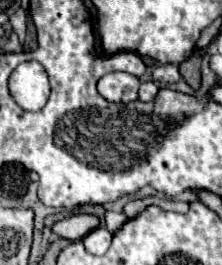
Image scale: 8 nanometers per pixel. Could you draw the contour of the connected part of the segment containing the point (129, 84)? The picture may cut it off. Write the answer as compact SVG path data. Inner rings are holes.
M106 73L100 81L98 81L98 93L112 103L130 103L134 99L138 99L138 87L140 87L140 79L130 75L130 73Z

